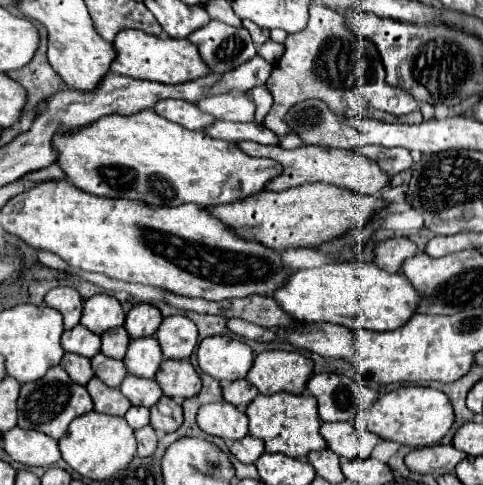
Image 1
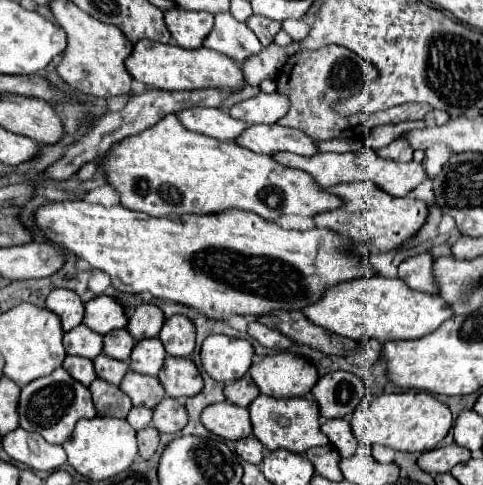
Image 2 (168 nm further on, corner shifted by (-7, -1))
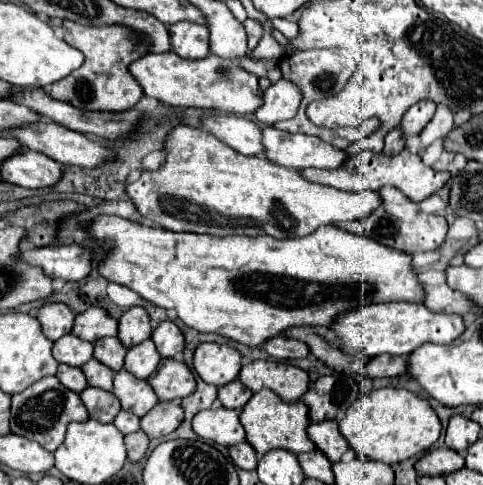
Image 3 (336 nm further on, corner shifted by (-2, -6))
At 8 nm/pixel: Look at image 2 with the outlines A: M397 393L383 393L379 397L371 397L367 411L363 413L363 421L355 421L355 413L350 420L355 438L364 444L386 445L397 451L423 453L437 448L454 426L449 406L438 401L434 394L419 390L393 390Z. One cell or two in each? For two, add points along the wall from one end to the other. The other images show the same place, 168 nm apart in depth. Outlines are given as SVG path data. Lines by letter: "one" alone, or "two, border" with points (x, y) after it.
A: one

